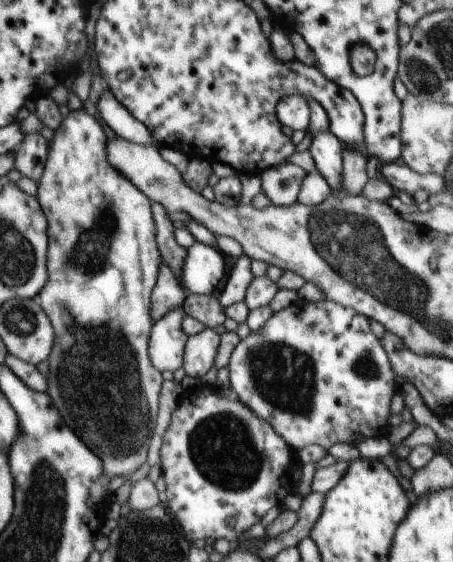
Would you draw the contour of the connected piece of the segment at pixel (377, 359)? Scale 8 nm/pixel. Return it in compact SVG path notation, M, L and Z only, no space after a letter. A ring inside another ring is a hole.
M326 298L318 302L309 302L303 307L298 307L292 303L288 308L281 309L268 318L268 321L258 331L252 331L246 339L240 340L235 346L229 363L230 388L238 395L239 400L254 411L262 421L266 421L280 435L294 452L299 452L307 445L319 445L329 450L332 445L338 442L357 445L364 438L378 438L386 434L388 427L388 417L391 415L391 399L397 390L395 373L392 369L389 357L380 340L370 329L369 319L356 310L347 308Z

